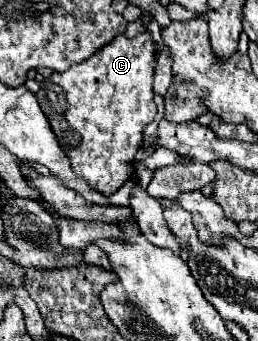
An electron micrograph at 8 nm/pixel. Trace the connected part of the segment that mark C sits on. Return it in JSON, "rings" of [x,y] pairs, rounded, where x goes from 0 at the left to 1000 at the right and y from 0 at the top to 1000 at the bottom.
{"rings":[[[543,94],[519,111],[473,100],[256,211],[186,223],[140,270],[147,305],[264,452],[287,510],[318,516],[380,563],[442,569],[519,510],[512,475],[550,422],[558,370],[605,340],[589,293],[605,152],[581,94]]]}

